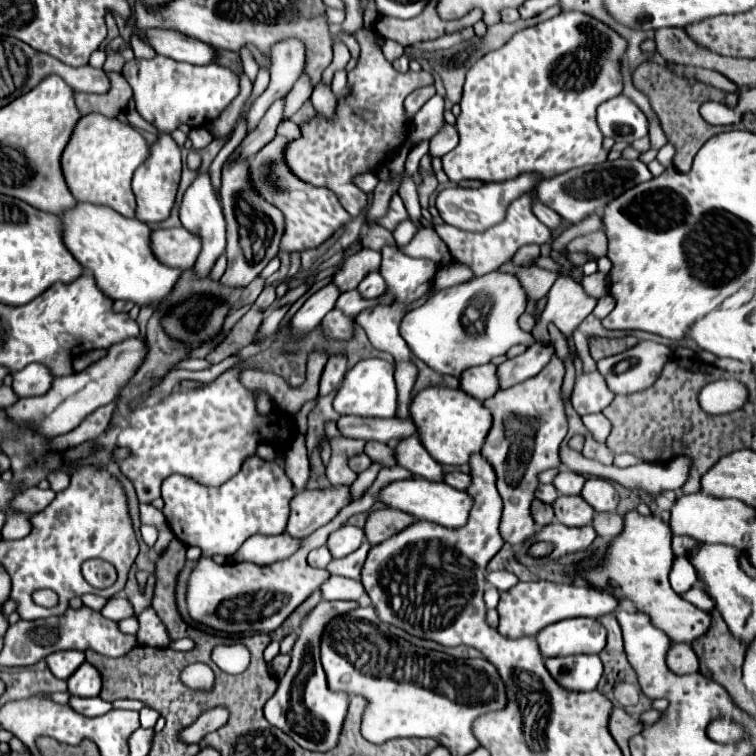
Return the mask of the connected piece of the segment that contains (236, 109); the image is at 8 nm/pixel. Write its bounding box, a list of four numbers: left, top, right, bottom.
[209,74,253,138]

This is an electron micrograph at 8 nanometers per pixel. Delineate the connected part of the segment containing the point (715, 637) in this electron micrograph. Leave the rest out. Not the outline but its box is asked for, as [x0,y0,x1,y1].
[691,608,755,714]

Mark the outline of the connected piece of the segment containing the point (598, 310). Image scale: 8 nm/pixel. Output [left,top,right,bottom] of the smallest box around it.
[593,296,615,320]

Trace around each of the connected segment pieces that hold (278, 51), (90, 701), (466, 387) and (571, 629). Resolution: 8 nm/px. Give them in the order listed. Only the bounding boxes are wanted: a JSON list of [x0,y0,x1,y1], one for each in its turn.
[[249,42,305,130],[69,696,113,716],[459,364,499,402],[535,618,605,658]]

